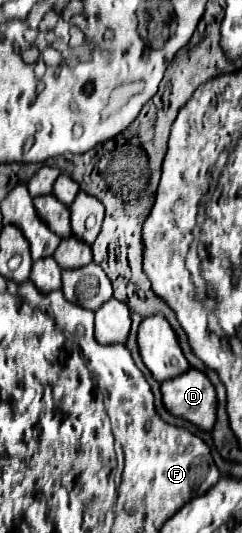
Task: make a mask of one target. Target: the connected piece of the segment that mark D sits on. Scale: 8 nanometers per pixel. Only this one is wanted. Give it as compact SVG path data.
M190 369L162 383L162 401L172 415L210 431L216 423L216 391L204 371Z

